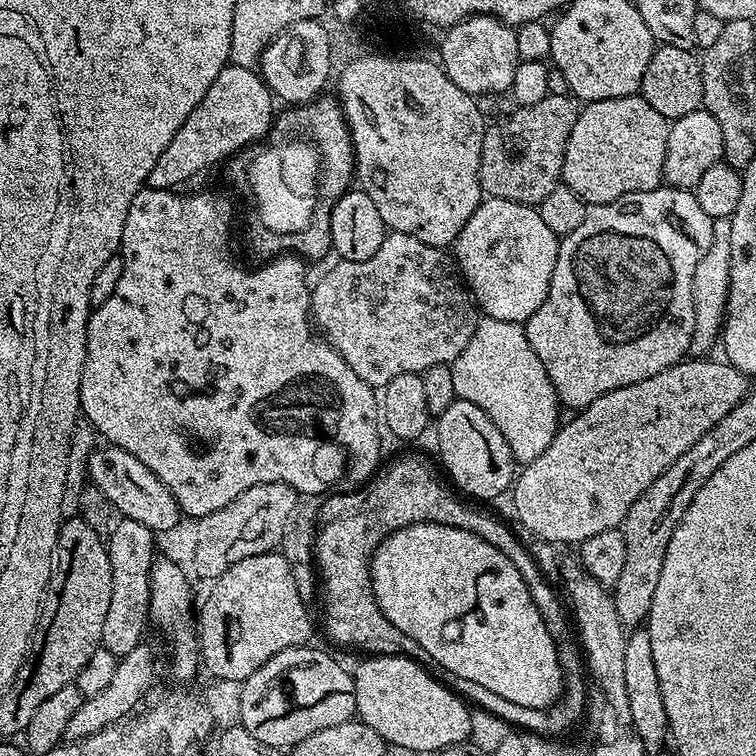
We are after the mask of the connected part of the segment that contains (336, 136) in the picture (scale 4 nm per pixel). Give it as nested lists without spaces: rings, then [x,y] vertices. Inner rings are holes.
[[[328,94],[321,95],[319,98],[301,105],[304,112],[300,112],[300,120],[332,148],[332,168],[328,168],[328,176],[324,176],[324,204],[320,204],[320,216],[316,216],[316,224],[304,232],[304,236],[280,236],[280,240],[268,240],[268,232],[252,232],[251,228],[245,227],[244,238],[248,242],[251,252],[258,257],[259,261],[267,262],[280,255],[293,252],[295,255],[311,260],[320,260],[326,254],[331,253],[332,231],[330,230],[330,218],[324,212],[328,212],[328,204],[337,204],[338,201],[349,191],[354,184],[356,174],[356,155],[352,145],[352,135],[348,129],[348,123],[344,117],[344,111],[340,108],[339,99],[328,97]]]

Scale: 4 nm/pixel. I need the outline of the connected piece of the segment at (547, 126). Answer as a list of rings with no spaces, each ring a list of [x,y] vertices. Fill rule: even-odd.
[[[547,95],[534,105],[517,107],[505,124],[489,127],[484,133],[480,159],[480,190],[493,200],[509,200],[539,206],[564,174],[564,155],[570,130],[578,122],[581,101],[575,96]]]

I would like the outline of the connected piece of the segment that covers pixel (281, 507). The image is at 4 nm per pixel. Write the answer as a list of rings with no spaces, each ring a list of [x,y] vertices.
[[[270,482],[250,486],[250,490],[242,490],[242,494],[238,494],[234,502],[222,506],[222,510],[199,517],[196,545],[192,548],[192,564],[197,574],[207,582],[215,582],[230,570],[230,566],[234,566],[234,562],[279,549],[284,532],[292,523],[292,515],[296,513],[297,503],[297,489],[288,484]]]

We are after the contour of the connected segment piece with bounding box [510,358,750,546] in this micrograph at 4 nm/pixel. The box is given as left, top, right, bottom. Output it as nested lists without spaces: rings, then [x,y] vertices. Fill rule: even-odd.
[[[685,358],[662,370],[662,374],[654,374],[654,378],[610,390],[602,398],[594,398],[590,406],[579,409],[569,424],[568,421],[561,423],[550,446],[538,458],[523,465],[515,477],[510,497],[521,526],[552,544],[573,546],[583,544],[586,538],[594,538],[594,534],[602,534],[602,530],[620,528],[630,506],[634,506],[646,486],[674,466],[702,434],[718,426],[734,406],[748,397],[749,377],[732,364],[708,359],[712,358]]]

